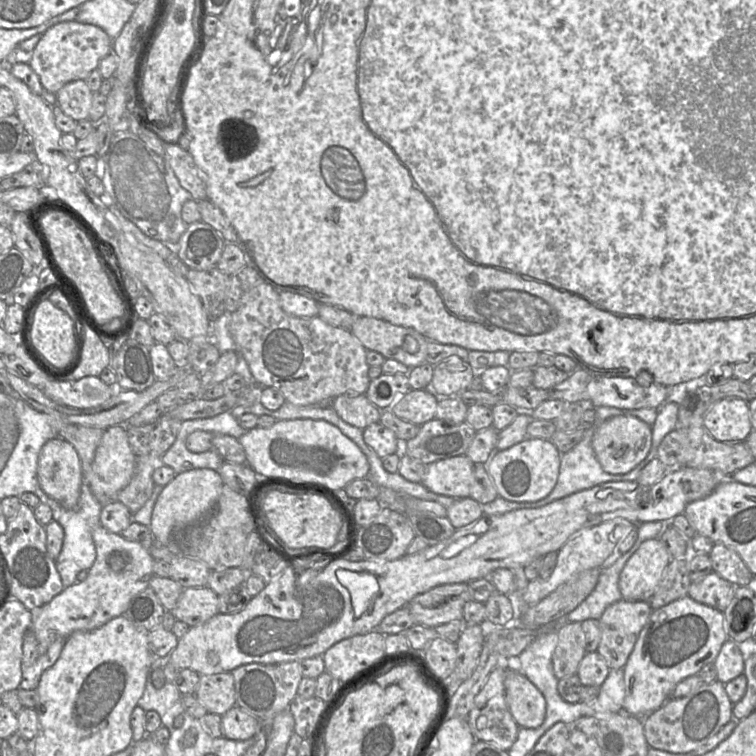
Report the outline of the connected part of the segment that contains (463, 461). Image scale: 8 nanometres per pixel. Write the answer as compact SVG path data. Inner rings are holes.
M455 456L425 466L422 484L427 489L455 499L470 497L475 464L468 456Z

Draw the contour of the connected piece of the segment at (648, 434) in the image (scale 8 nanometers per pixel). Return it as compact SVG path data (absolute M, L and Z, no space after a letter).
M613 416L597 428L592 439L592 447L605 472L609 474L626 474L649 454L652 447L652 427L635 416Z

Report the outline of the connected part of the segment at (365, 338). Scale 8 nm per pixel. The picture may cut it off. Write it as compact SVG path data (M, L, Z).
M356 317L350 329L367 350L377 351L386 359L397 360L409 368L426 362L428 340L416 330L394 325L388 321L371 317Z

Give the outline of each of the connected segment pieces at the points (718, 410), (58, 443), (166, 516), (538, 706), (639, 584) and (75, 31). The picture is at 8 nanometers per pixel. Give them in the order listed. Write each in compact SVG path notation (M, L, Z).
M736 397L722 398L706 412L703 424L718 441L744 442L753 430L749 402Z
M54 437L39 453L38 481L41 489L67 510L78 506L83 474L81 460L71 443Z
M199 468L176 474L164 486L153 508L149 528L159 545L167 545L174 532L202 522L213 513L222 490L223 480L213 469Z
M509 669L504 680L508 709L521 728L536 729L546 717L546 700L540 690L518 669Z
M660 538L644 541L624 566L619 589L626 601L650 601L659 587L671 555Z
M76 20L60 22L41 35L28 64L38 75L43 88L56 94L69 82L86 80L98 68L100 61L112 53L112 44L113 39L98 26Z

